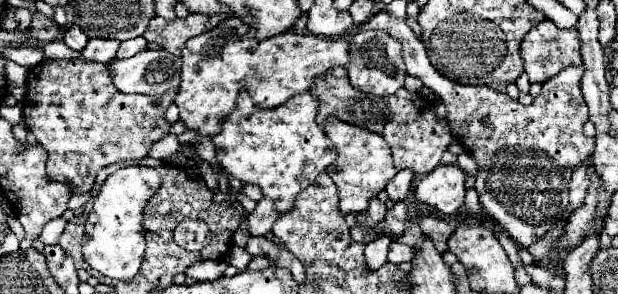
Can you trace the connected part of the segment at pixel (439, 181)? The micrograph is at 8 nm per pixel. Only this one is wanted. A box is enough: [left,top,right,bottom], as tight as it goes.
[414,165,466,215]

